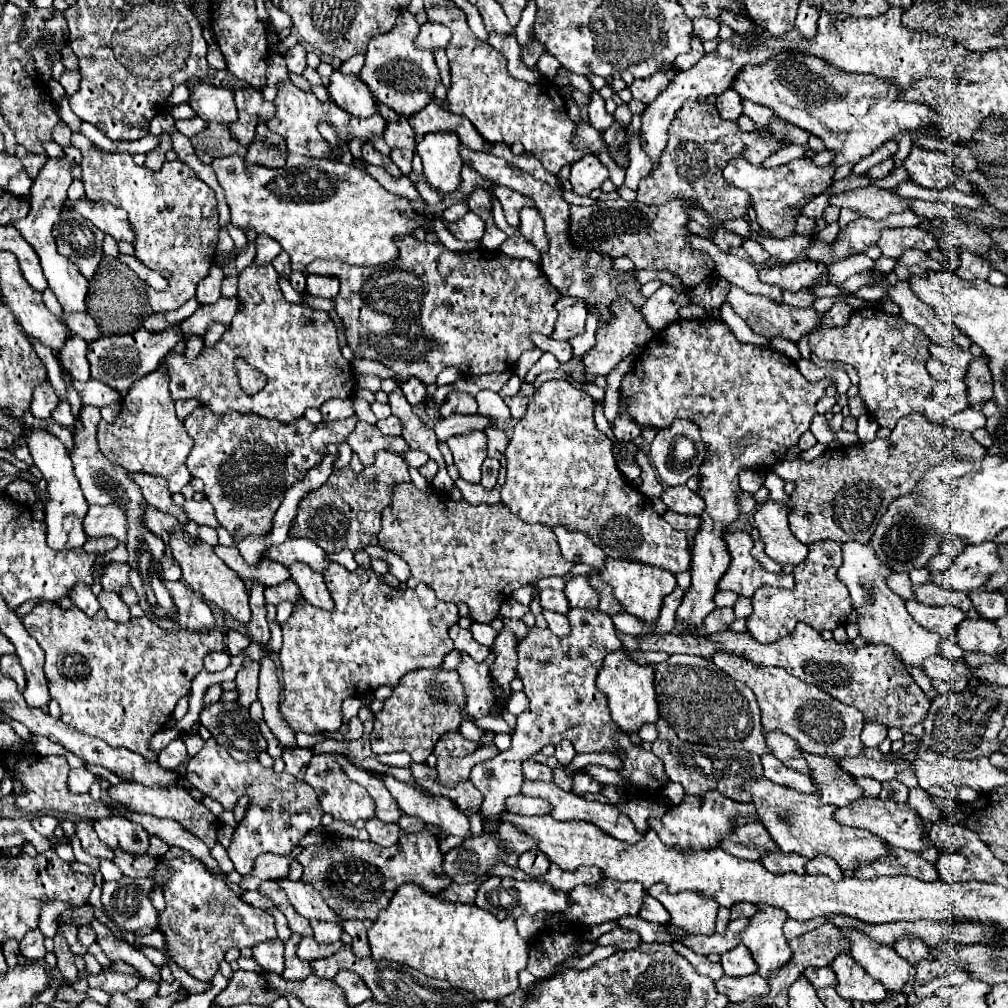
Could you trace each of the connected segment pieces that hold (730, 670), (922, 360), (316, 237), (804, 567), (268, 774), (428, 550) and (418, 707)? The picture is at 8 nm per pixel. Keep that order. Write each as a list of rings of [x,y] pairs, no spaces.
[[[716,651],[712,661],[718,669],[728,673],[730,677],[748,685],[762,709],[762,727],[766,731],[780,731],[798,741],[798,745],[814,755],[822,757],[852,757],[864,753],[864,743],[860,741],[860,731],[864,727],[862,713],[856,707],[848,707],[822,689],[800,681],[798,677],[786,673],[782,667],[764,667],[756,665],[742,655],[734,655],[728,651]]]
[[[880,307],[858,309],[852,313],[846,327],[818,329],[810,335],[810,349],[818,359],[842,361],[842,363],[848,363],[856,369],[856,373],[860,377],[860,383],[858,383],[860,397],[866,401],[868,413],[876,419],[876,423],[880,427],[888,427],[888,429],[894,429],[894,425],[900,417],[914,413],[914,411],[924,413],[928,419],[932,419],[932,423],[944,423],[954,413],[970,407],[968,389],[966,389],[964,381],[954,381],[954,383],[936,381],[926,371],[926,359],[930,357],[928,345],[930,345],[930,341],[928,341],[928,337],[924,337],[920,333],[920,329],[916,329],[914,325],[908,325],[900,315],[888,315],[888,313],[880,311]]]
[[[288,155],[288,161],[282,169],[246,165],[242,157],[220,157],[212,163],[212,169],[216,171],[220,185],[226,191],[226,201],[232,209],[232,223],[240,229],[250,225],[256,233],[264,233],[276,239],[290,255],[294,271],[304,271],[314,259],[340,259],[350,265],[380,265],[394,261],[398,257],[396,237],[414,235],[416,229],[426,233],[432,229],[432,217],[416,213],[408,199],[388,193],[378,181],[372,181],[372,177],[354,165]]]
[[[816,541],[808,545],[808,557],[794,567],[796,587],[792,591],[760,587],[752,597],[752,613],[746,617],[748,633],[760,643],[774,643],[792,633],[796,623],[806,623],[816,631],[830,629],[846,623],[848,613],[852,611],[850,593],[844,583],[836,577],[838,567],[842,565],[842,547],[838,541]]]
[[[212,737],[204,743],[198,755],[190,757],[184,775],[198,791],[214,797],[222,807],[234,807],[236,801],[246,795],[250,799],[244,819],[238,823],[232,843],[228,847],[228,857],[240,875],[250,873],[254,859],[260,853],[288,855],[300,839],[320,825],[324,811],[320,809],[316,791],[304,783],[296,781],[294,775],[282,771],[274,773],[272,767],[262,767],[260,761],[240,763],[230,757],[230,753],[218,745]]]
[[[412,481],[398,483],[394,487],[392,503],[382,511],[378,545],[400,555],[410,565],[410,577],[406,583],[408,587],[414,589],[420,581],[424,581],[430,589],[434,589],[440,601],[466,603],[470,609],[470,619],[478,623],[492,623],[498,617],[502,597],[510,595],[514,589],[536,583],[538,579],[550,575],[564,577],[574,565],[562,557],[550,527],[520,521],[520,517],[516,517],[502,503],[474,507],[468,501],[440,501],[440,493],[434,487],[430,487],[428,491],[420,491]]]
[[[442,667],[416,669],[400,679],[400,685],[392,689],[392,695],[384,701],[384,709],[374,715],[372,753],[406,751],[414,761],[426,761],[434,751],[436,741],[446,733],[458,733],[464,711],[464,689],[458,671],[446,671]]]

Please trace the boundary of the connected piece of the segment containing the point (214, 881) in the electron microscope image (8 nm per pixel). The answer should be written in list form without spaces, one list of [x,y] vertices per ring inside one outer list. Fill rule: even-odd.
[[[170,847],[160,861],[168,867],[170,879],[164,885],[166,909],[158,911],[158,929],[166,937],[168,955],[192,977],[210,981],[228,949],[254,947],[260,941],[276,937],[274,917],[268,911],[244,903],[220,877],[206,871],[204,865],[190,853],[184,853],[184,849]]]

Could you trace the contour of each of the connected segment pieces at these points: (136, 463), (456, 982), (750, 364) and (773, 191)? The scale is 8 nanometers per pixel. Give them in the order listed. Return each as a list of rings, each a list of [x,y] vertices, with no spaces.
[[[158,369],[148,377],[136,381],[128,397],[120,405],[120,413],[112,423],[102,421],[98,425],[98,445],[100,451],[122,465],[128,473],[148,473],[160,475],[168,481],[172,493],[178,493],[190,483],[192,475],[188,471],[186,459],[192,451],[192,437],[186,433],[184,423],[174,413],[174,399],[168,389],[168,373]]]
[[[400,885],[394,893],[390,905],[380,911],[380,917],[368,929],[372,959],[388,959],[404,963],[412,969],[422,971],[428,977],[446,979],[452,987],[466,989],[474,993],[480,1001],[498,1001],[518,989],[518,973],[528,963],[528,943],[518,935],[514,917],[504,921],[496,919],[492,913],[464,903],[440,901],[432,893],[424,893],[420,885]]]
[[[712,317],[696,321],[676,319],[646,343],[642,355],[634,361],[632,371],[624,375],[620,385],[618,413],[628,415],[640,427],[652,427],[658,431],[669,427],[675,419],[690,419],[700,427],[700,435],[708,451],[704,463],[698,469],[698,495],[704,499],[706,509],[700,515],[702,525],[694,537],[694,545],[690,551],[692,585],[676,611],[678,621],[688,621],[698,629],[704,623],[706,615],[710,615],[716,607],[712,601],[714,593],[718,591],[716,585],[730,567],[730,553],[724,541],[724,531],[740,515],[738,497],[742,489],[738,485],[738,473],[742,469],[768,471],[772,465],[780,463],[782,455],[798,443],[802,433],[810,429],[810,421],[816,415],[816,403],[824,397],[824,391],[830,385],[834,385],[834,381],[828,377],[816,383],[808,381],[798,371],[796,363],[776,349],[738,341],[724,321]]]
[[[736,157],[724,167],[724,179],[728,183],[744,189],[746,193],[750,193],[758,225],[764,229],[766,235],[776,237],[776,239],[784,239],[794,233],[796,227],[780,227],[780,225],[786,223],[792,207],[802,205],[806,199],[812,199],[812,197],[818,197],[820,193],[824,193],[832,185],[834,173],[836,173],[836,165],[830,163],[826,167],[818,167],[812,163],[810,157],[794,159],[794,161],[774,167],[774,169],[766,169],[762,165],[750,165],[750,161],[746,161],[744,157]]]

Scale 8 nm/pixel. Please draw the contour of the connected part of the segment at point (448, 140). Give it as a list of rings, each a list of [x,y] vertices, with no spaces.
[[[432,133],[416,145],[416,153],[424,163],[424,177],[432,189],[440,193],[454,193],[460,185],[460,139],[456,133]]]

